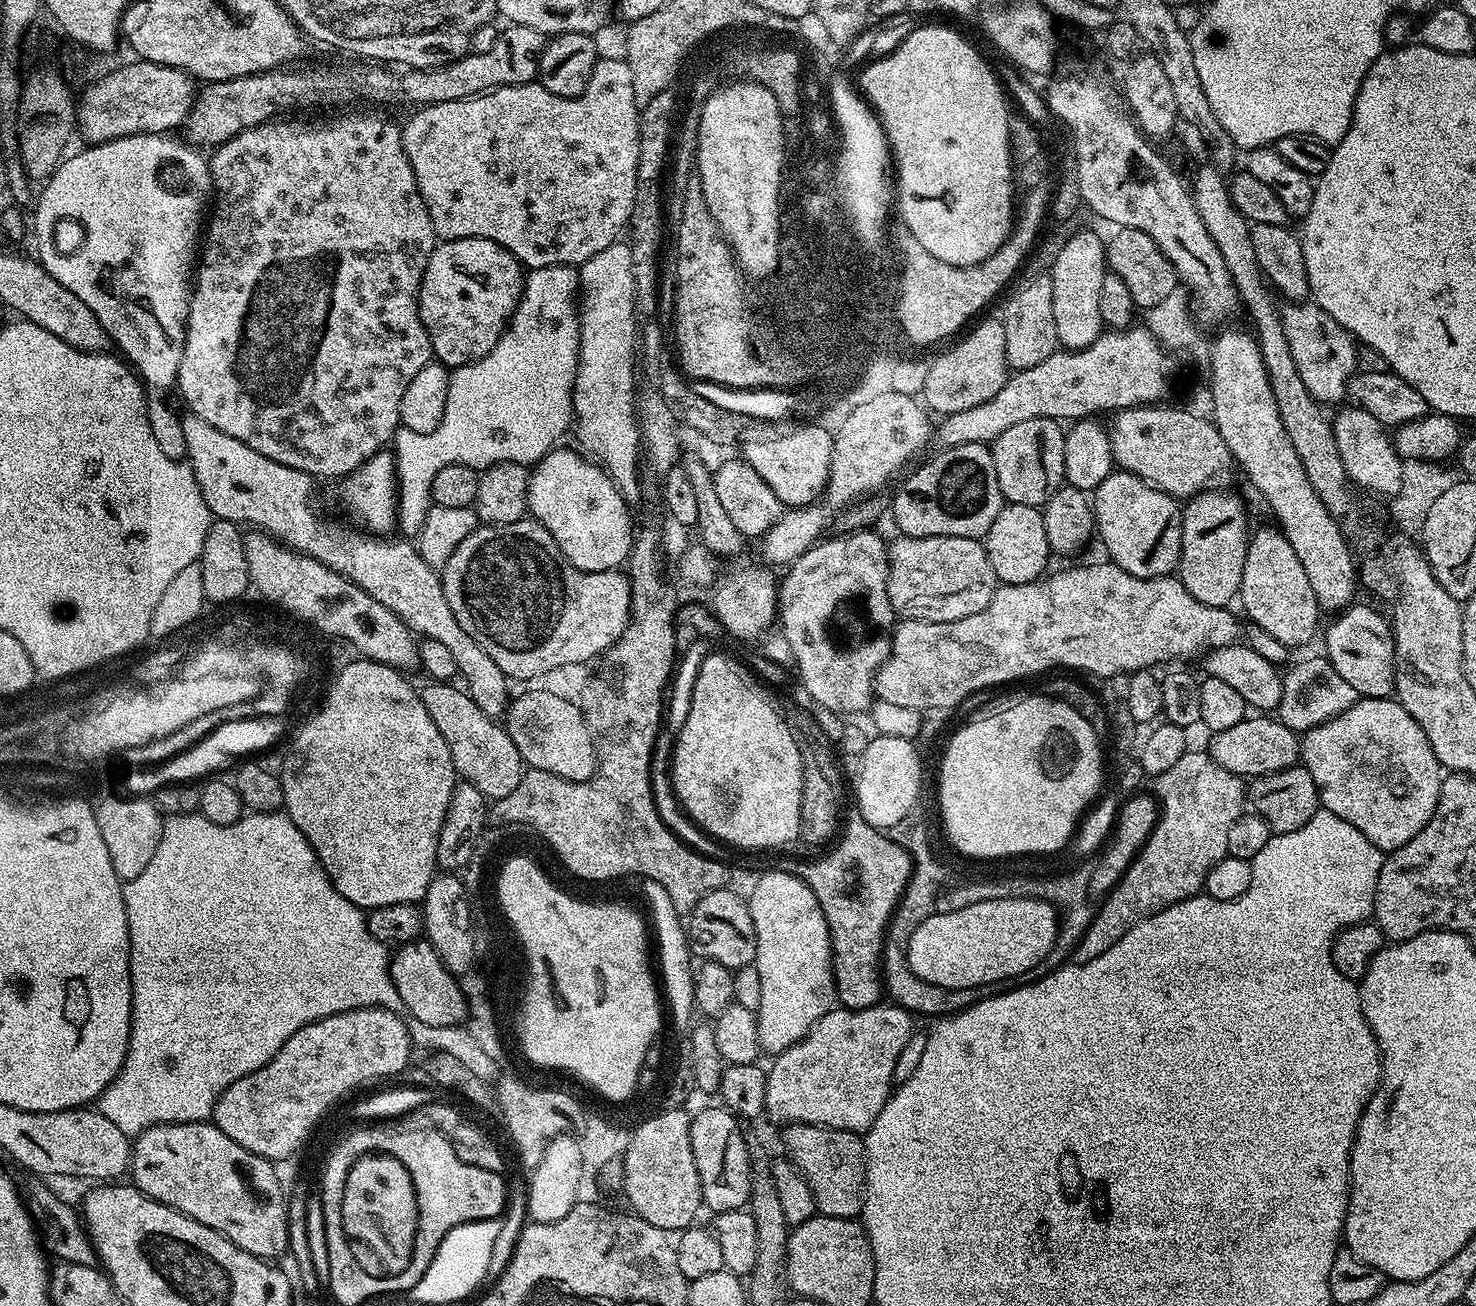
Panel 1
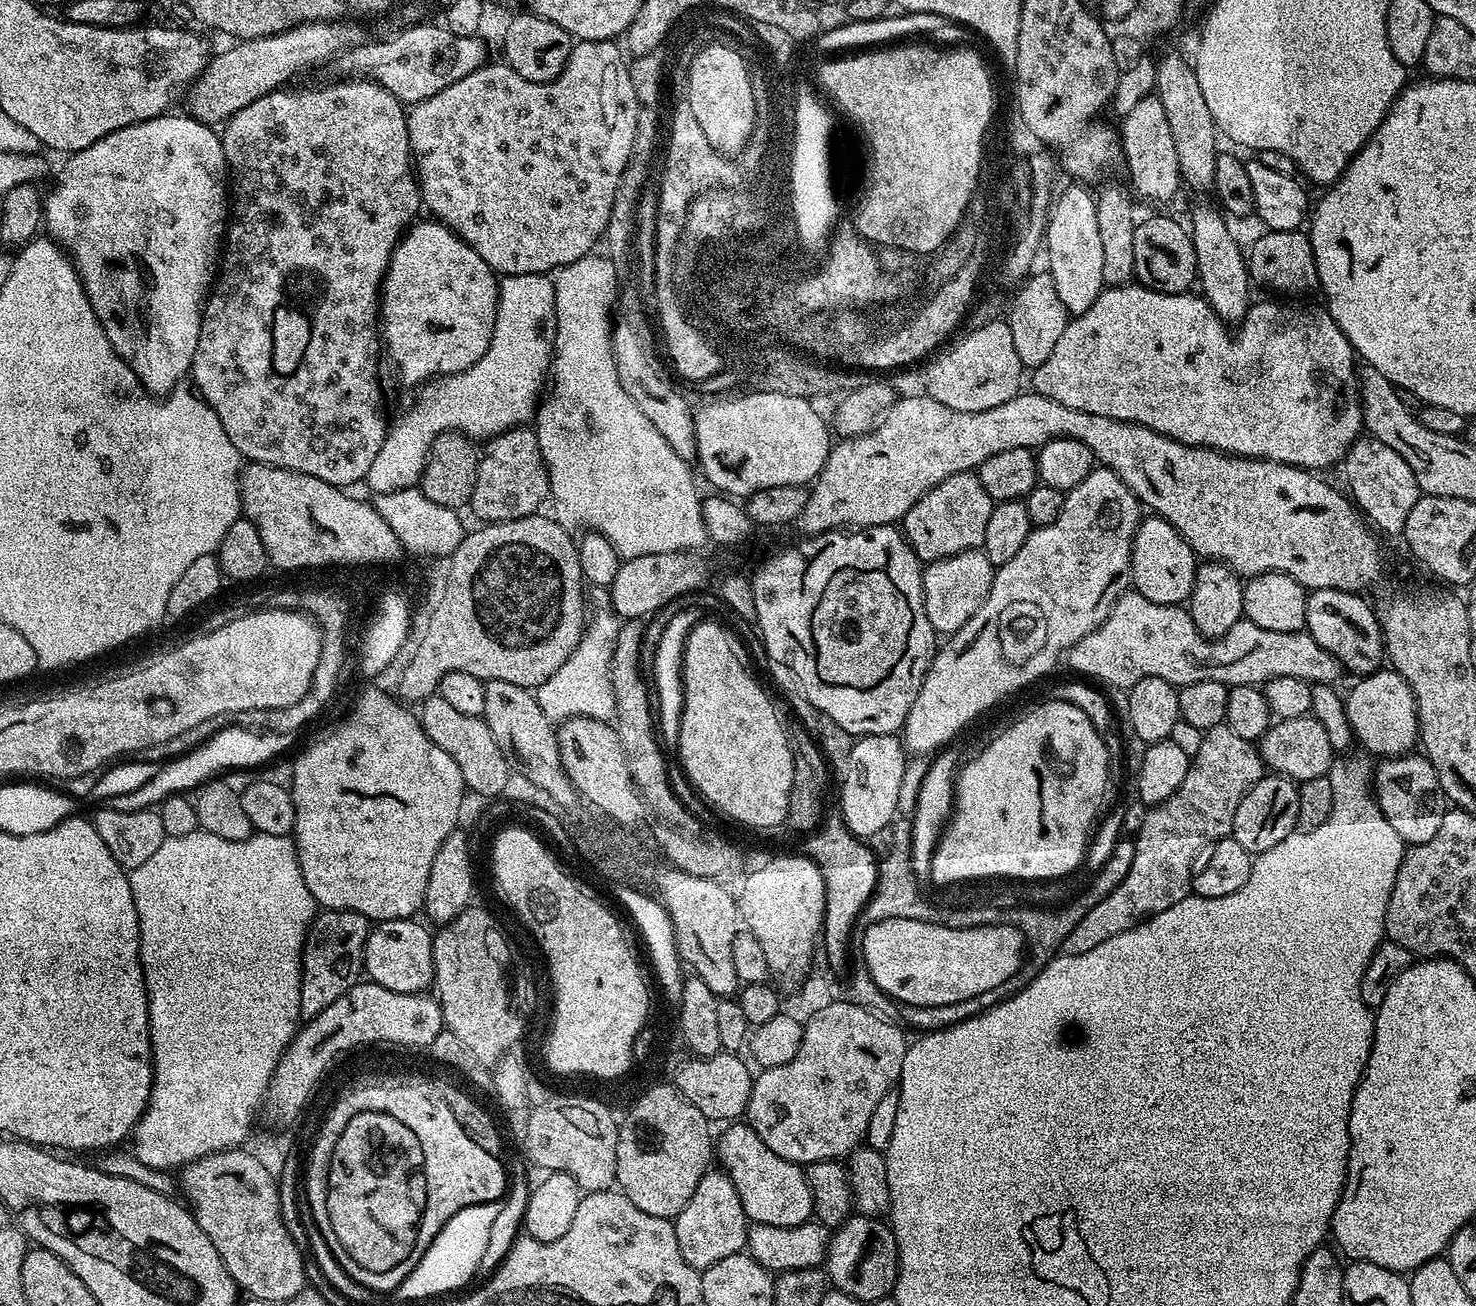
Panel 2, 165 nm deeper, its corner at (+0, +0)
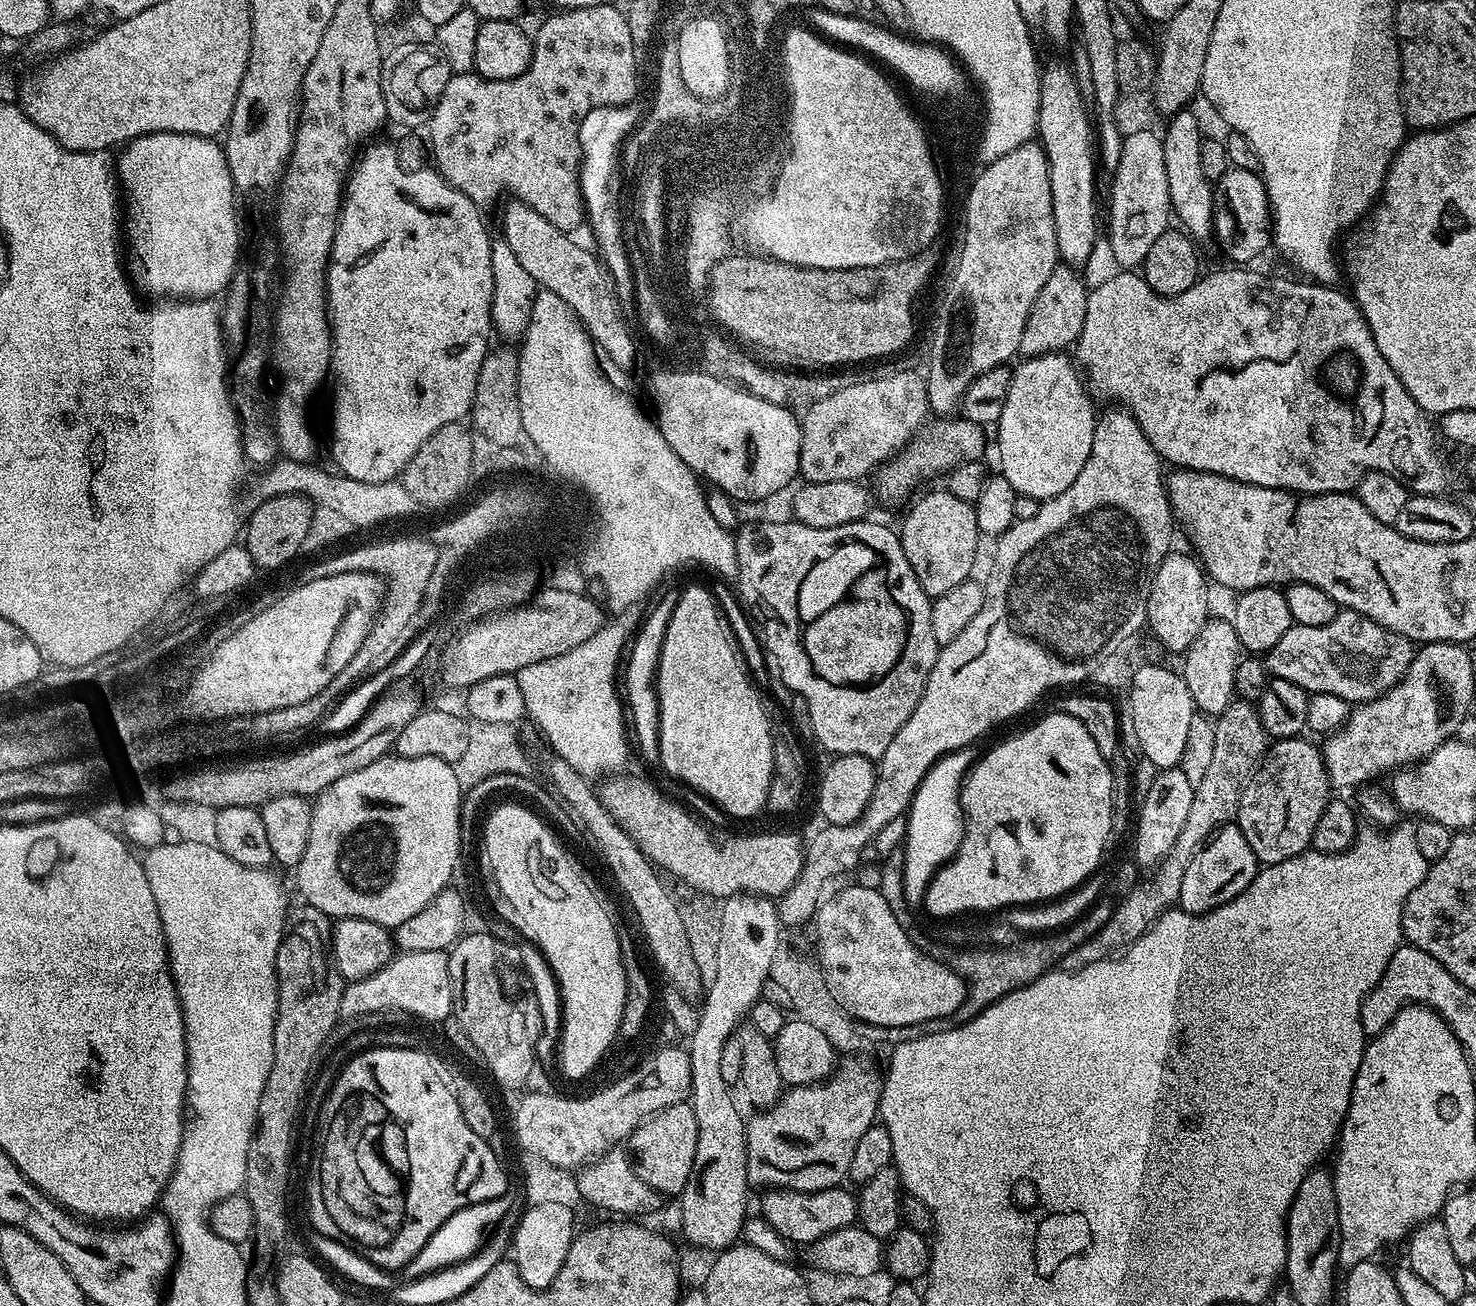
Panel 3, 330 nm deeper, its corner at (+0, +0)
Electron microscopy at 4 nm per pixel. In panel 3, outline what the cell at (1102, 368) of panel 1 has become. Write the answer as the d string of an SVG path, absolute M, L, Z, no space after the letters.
M1244 266L1227 267L1222 269L1221 272L1212 272L1209 276L1208 273L1201 275L1196 284L1190 286L1190 290L1186 290L1177 296L1160 296L1145 282L1143 275L1137 274L1132 270L1117 271L1117 276L1112 276L1109 280L1102 281L1097 288L1093 287L1089 291L1088 301L1086 302L1086 322L1082 322L1082 334L1076 339L1074 345L1075 363L1078 365L1087 387L1090 389L1091 395L1097 401L1112 400L1108 402L1115 402L1131 412L1132 417L1138 422L1138 426L1142 426L1142 434L1146 434L1150 446L1154 446L1154 450L1160 455L1161 461L1168 463L1169 460L1172 466L1176 468L1188 468L1192 472L1218 474L1219 476L1234 478L1238 482L1246 482L1254 486L1266 486L1267 488L1277 488L1287 492L1303 492L1305 496L1326 494L1327 492L1355 493L1357 486L1362 482L1362 478L1367 472L1388 472L1390 475L1401 477L1408 482L1416 480L1415 491L1421 496L1444 496L1448 488L1448 464L1444 461L1444 456L1440 453L1439 446L1436 445L1436 440L1438 441L1437 429L1434 427L1433 421L1432 424L1428 421L1431 420L1429 413L1423 412L1418 406L1418 402L1414 402L1414 398L1410 398L1410 394L1406 390L1406 386L1402 386L1398 374L1394 374L1394 370L1390 370L1390 362L1386 362L1386 358L1382 358L1382 350L1378 350L1378 342L1374 342L1374 334L1370 334L1370 326L1366 322L1362 310L1357 306L1355 299L1347 291L1344 291L1345 293L1339 292L1339 287L1336 286L1305 282L1303 279L1300 279L1301 281L1287 280L1284 276L1263 276L1260 272L1248 272L1252 270Z

